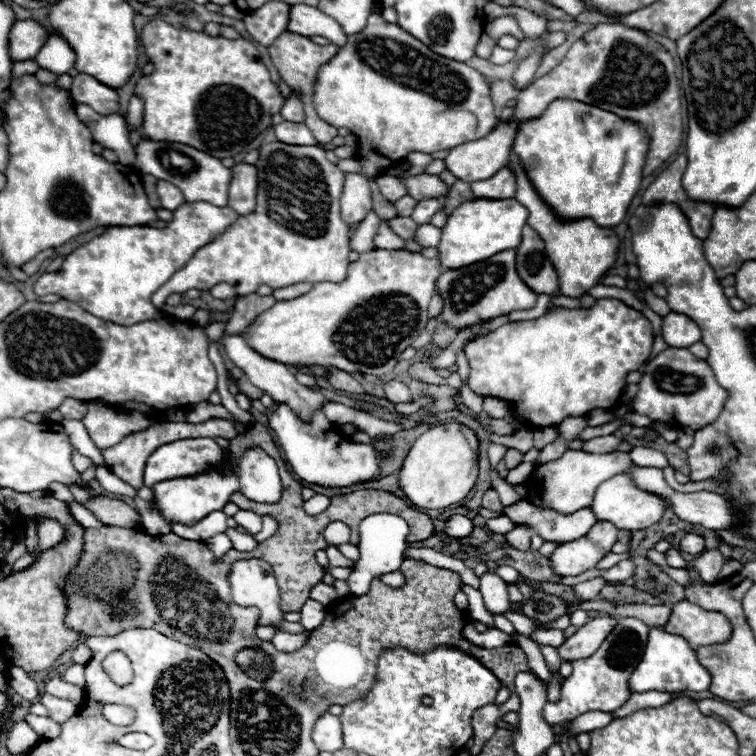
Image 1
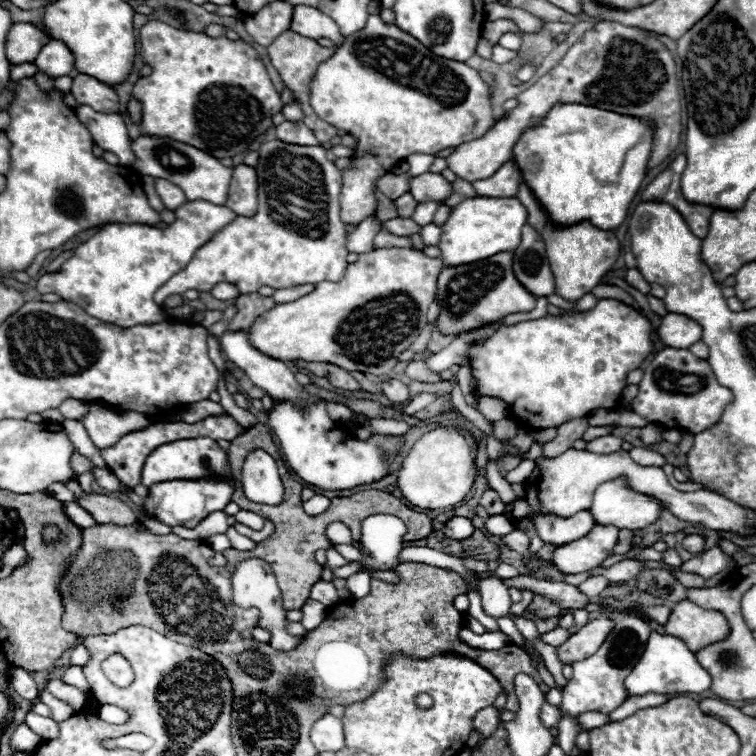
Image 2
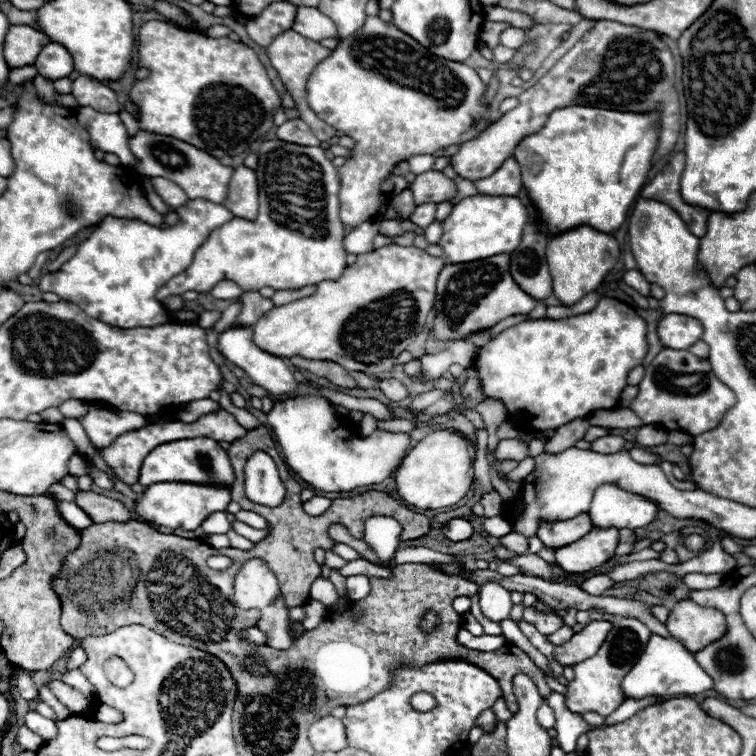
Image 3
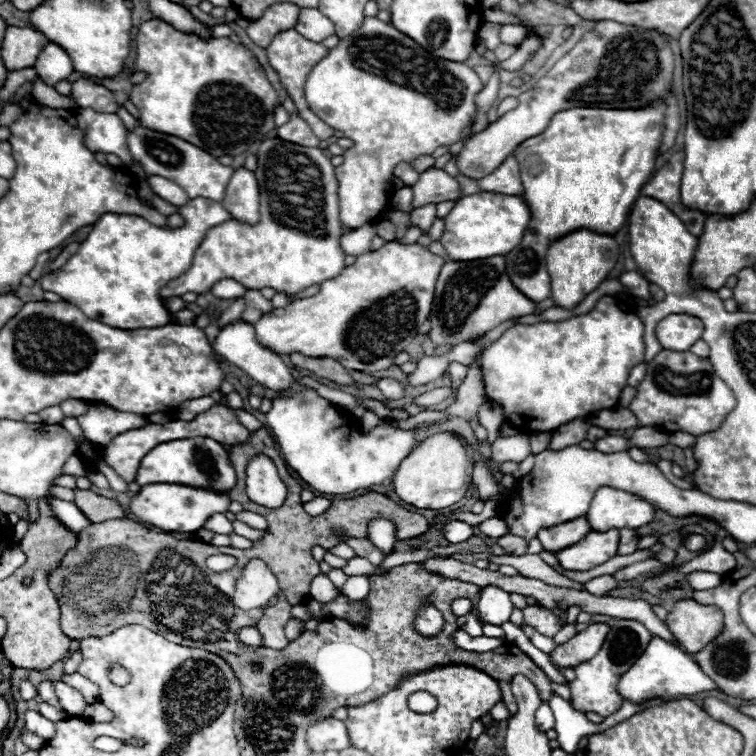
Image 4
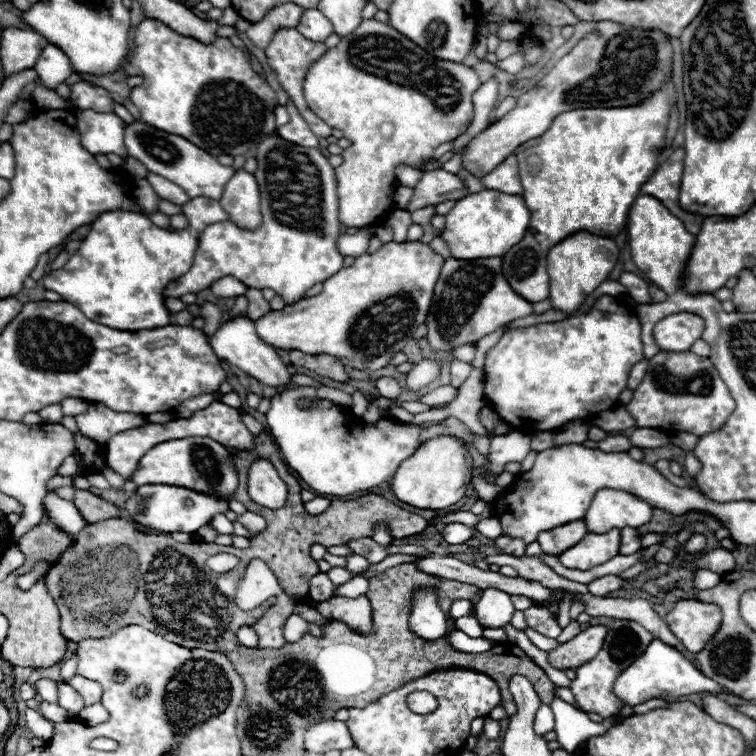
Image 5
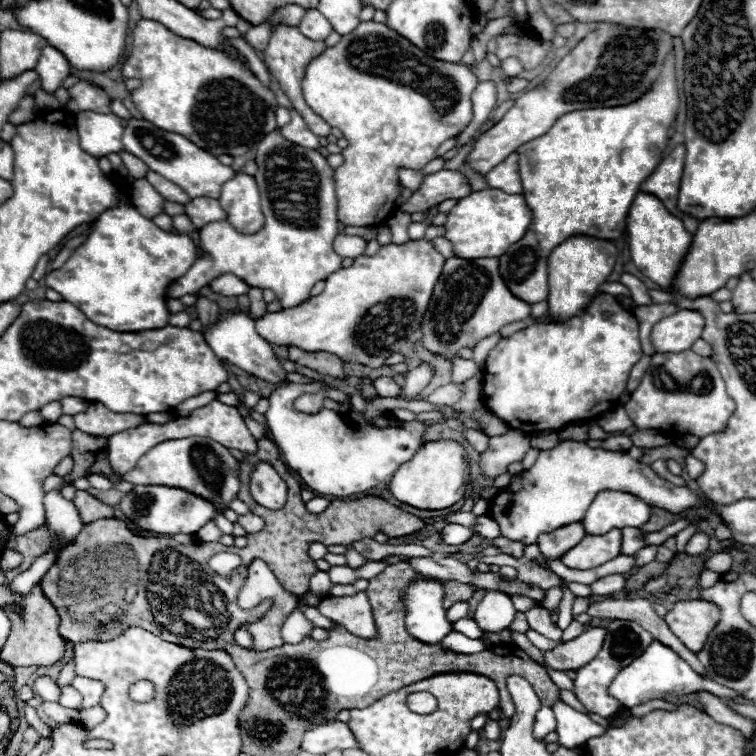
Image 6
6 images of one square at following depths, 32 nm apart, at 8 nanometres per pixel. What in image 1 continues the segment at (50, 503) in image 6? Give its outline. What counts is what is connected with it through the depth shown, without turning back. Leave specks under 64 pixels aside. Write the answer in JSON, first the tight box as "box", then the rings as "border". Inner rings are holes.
{"box":[68,501,102,528],"border":[[[73,501],[68,505],[72,518],[76,518],[76,522],[78,522],[80,526],[84,526],[84,528],[96,528],[96,526],[102,526],[102,522],[98,522],[96,516],[82,504]]]}

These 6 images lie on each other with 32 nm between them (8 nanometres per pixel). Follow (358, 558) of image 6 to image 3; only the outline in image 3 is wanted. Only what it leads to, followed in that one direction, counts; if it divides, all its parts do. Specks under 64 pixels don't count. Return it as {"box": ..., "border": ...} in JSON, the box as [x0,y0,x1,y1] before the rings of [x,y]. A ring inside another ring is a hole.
{"box":[338,558,392,578],"border":[[[363,558],[349,561],[338,571],[346,577],[364,574],[368,577],[389,578],[392,575],[391,569],[374,565]]]}

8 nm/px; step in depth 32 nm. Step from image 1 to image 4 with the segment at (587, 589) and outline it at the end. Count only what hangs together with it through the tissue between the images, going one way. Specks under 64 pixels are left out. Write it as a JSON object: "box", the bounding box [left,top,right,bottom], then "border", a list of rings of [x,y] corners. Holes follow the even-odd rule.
{"box":[584,576,618,596],"border":[[[598,576],[598,578],[590,580],[590,582],[586,582],[584,586],[586,586],[586,590],[588,590],[590,594],[594,594],[594,596],[604,596],[606,592],[618,588],[618,580],[616,580],[614,576]]]}

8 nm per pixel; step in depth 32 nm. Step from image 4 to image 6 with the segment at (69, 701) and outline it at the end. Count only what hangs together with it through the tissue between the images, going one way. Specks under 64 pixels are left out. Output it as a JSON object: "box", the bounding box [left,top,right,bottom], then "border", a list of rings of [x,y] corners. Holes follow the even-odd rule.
{"box":[58,686,82,710],"border":[[[72,686],[62,688],[58,704],[62,704],[64,708],[72,708],[72,710],[76,710],[76,708],[80,706],[80,702],[82,702],[82,696],[80,696],[80,692],[78,692],[78,690],[74,690]]]}

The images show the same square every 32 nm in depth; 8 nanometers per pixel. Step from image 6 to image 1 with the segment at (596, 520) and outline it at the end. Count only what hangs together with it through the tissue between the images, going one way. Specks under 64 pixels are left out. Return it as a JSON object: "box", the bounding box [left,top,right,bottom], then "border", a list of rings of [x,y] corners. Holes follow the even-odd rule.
{"box":[592,474,666,530],"border":[[[620,474],[620,476],[604,482],[596,490],[594,502],[592,502],[592,512],[598,522],[610,522],[622,530],[642,530],[646,526],[652,526],[652,524],[660,522],[664,510],[666,510],[666,502],[662,498],[656,498],[654,494],[638,490],[632,484],[632,478],[628,474]],[[638,524],[642,524],[642,526],[638,526]]]}

